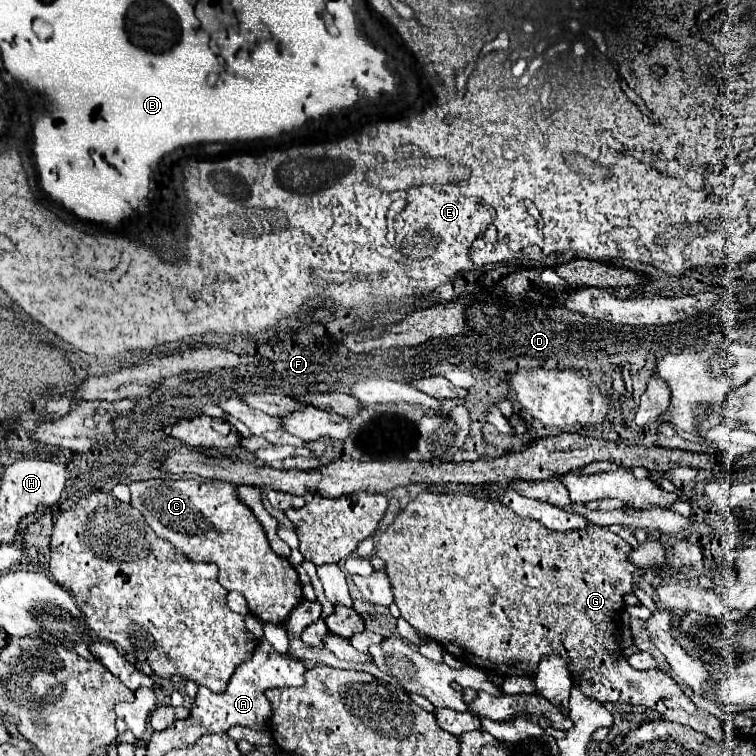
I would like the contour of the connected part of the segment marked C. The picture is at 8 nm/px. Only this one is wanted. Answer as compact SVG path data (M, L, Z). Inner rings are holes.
M188 476L182 480L160 480L160 478L138 480L138 482L130 482L128 488L132 492L132 506L142 512L142 516L146 518L150 528L156 532L156 536L170 538L170 542L180 552L184 552L190 560L216 564L220 570L220 574L218 574L220 584L226 590L240 592L248 600L248 608L250 608L252 616L256 616L264 622L284 624L288 614L292 612L292 608L302 602L302 584L298 580L294 566L286 558L280 558L272 552L260 522L256 520L252 510L238 500L236 488L232 484L220 482L220 480L204 480L204 478Z

